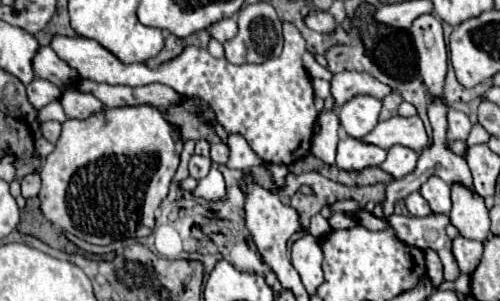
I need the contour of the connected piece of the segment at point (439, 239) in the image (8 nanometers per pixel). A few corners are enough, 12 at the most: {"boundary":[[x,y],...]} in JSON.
{"boundary":[[392,214],[388,224],[402,242],[436,250],[444,280],[456,280],[460,268],[446,236],[448,214],[426,218]]}

